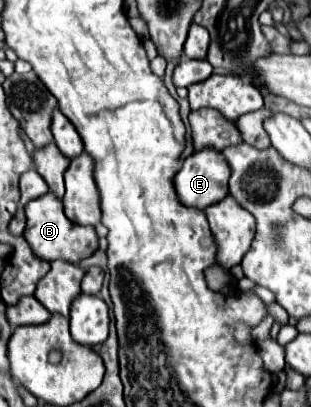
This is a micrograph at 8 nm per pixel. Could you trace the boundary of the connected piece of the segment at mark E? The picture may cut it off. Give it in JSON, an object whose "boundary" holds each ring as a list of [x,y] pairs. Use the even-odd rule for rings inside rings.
{"boundary":[[[203,149],[183,161],[181,171],[173,177],[177,199],[185,207],[205,209],[229,195],[229,165],[215,149]]]}

